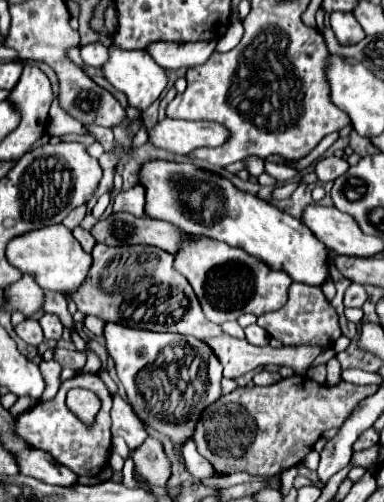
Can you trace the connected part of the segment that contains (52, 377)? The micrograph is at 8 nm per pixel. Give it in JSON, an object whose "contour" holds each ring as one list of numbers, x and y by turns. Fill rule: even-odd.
{"contour":[[43,361,41,365,39,365,39,369,41,369,41,373,43,373,43,377,45,377,45,383,47,383,47,387,45,387,45,393,43,393,43,397,41,397,41,401,49,401,49,399,53,399,55,397,55,393,57,393,57,389,59,389,59,385,61,385,61,381,59,381,59,373,61,373,61,365,57,363,57,361]]}

